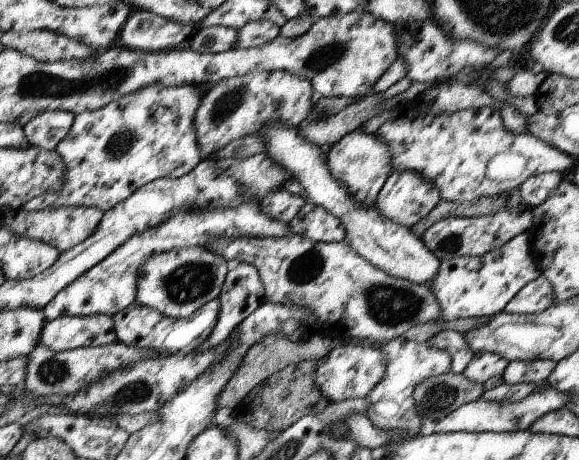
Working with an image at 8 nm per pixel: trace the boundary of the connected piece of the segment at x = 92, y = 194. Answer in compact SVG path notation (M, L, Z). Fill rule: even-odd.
M153 83L153 85L147 85L139 91L133 91L129 95L123 95L119 99L107 103L105 107L97 109L96 111L85 111L74 115L73 124L69 133L64 138L64 141L59 141L56 151L58 155L61 155L65 167L67 167L67 173L65 173L65 185L61 185L59 191L55 193L45 193L45 195L39 195L31 199L23 205L22 211L41 211L41 209L47 209L47 207L97 207L100 211L108 211L111 207L115 207L117 203L125 201L129 198L129 195L133 195L135 191L138 191L143 185L154 181L155 179L171 177L179 178L192 171L197 165L204 159L201 154L200 142L197 141L197 133L195 132L195 113L201 105L201 99L203 99L204 92L202 92L202 86L197 85L169 85L169 87L163 87L161 83Z

